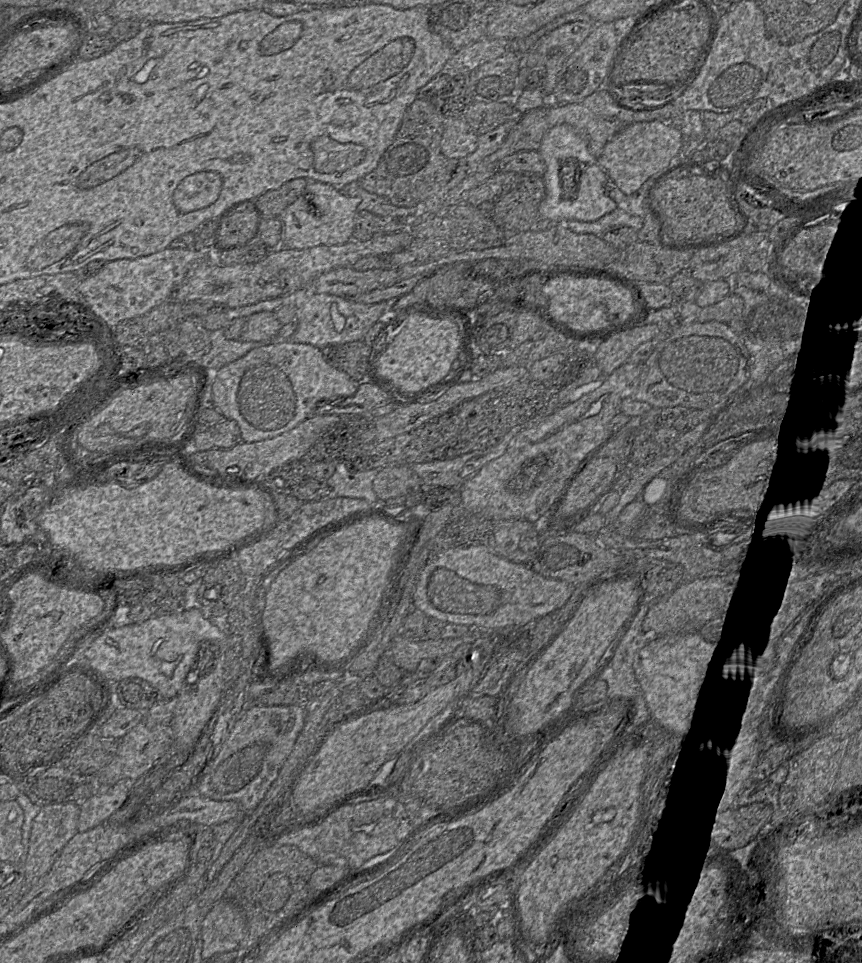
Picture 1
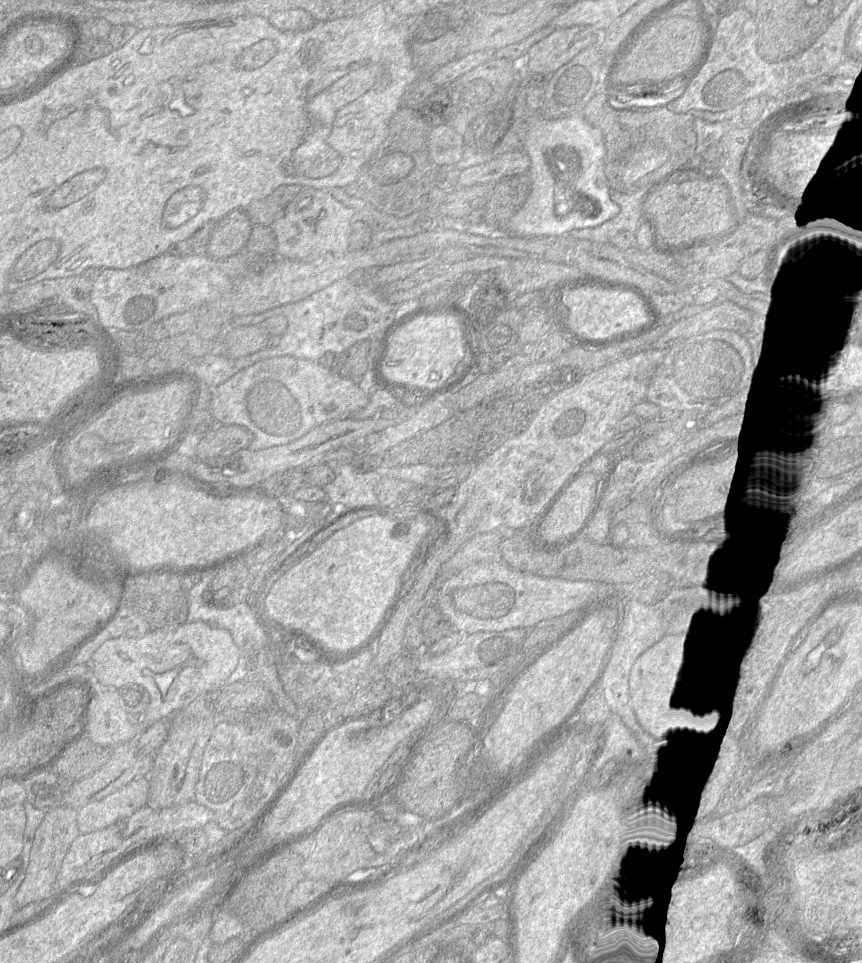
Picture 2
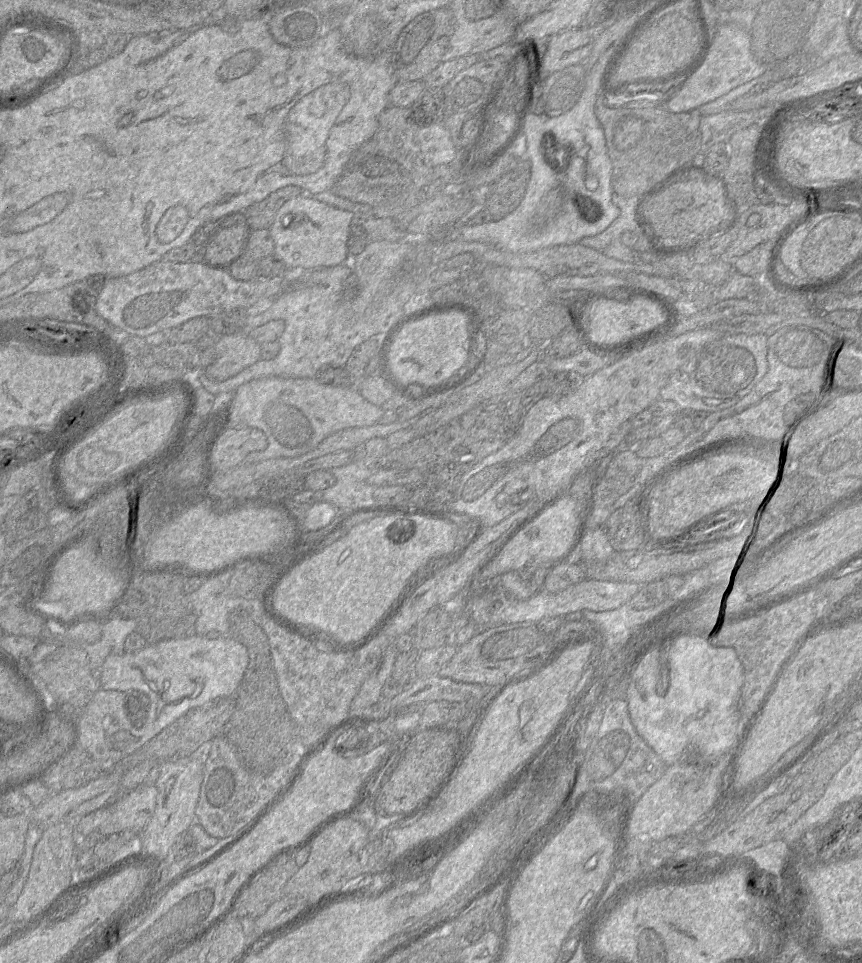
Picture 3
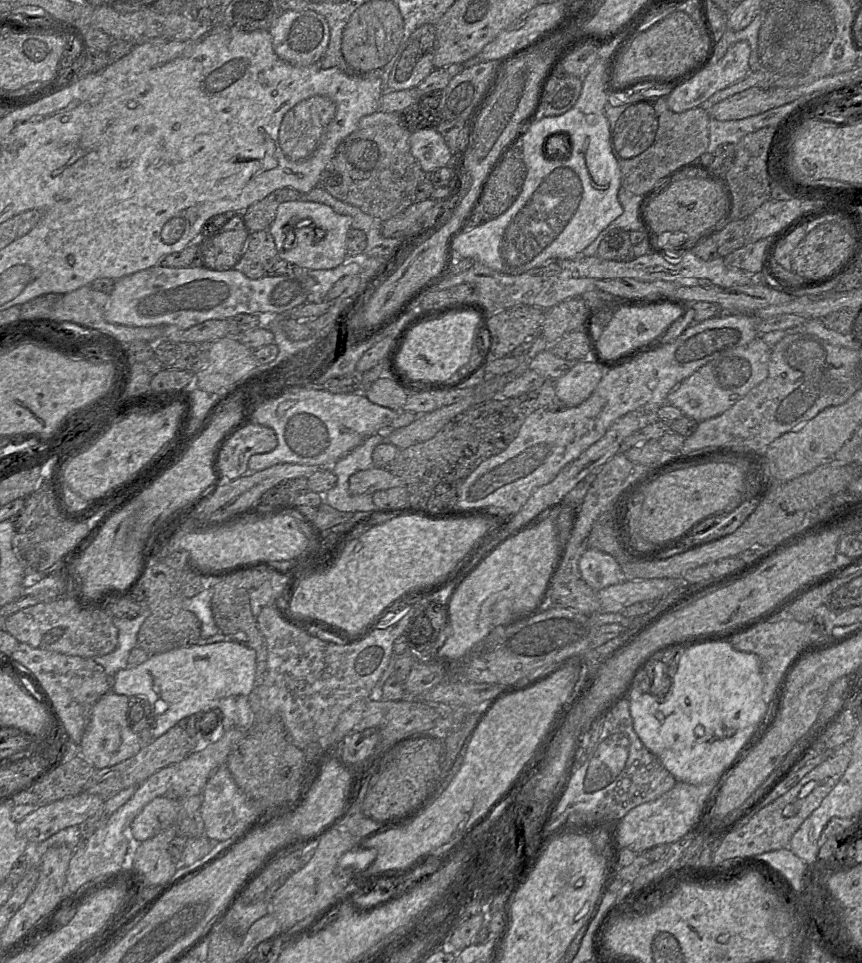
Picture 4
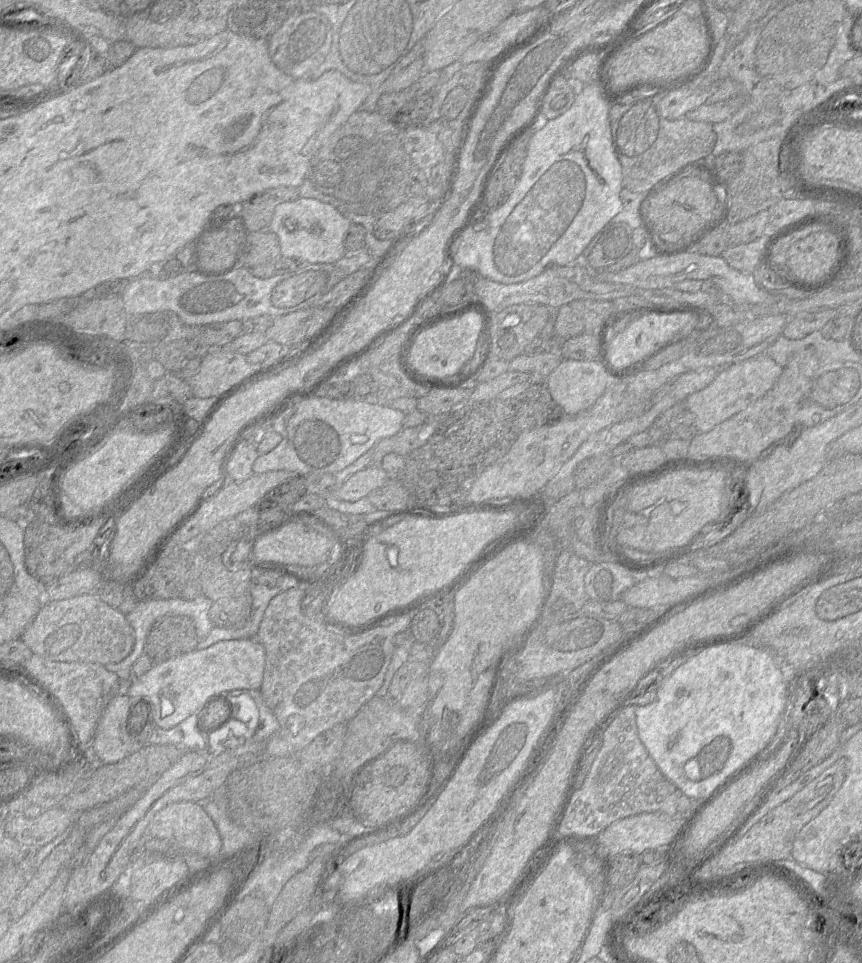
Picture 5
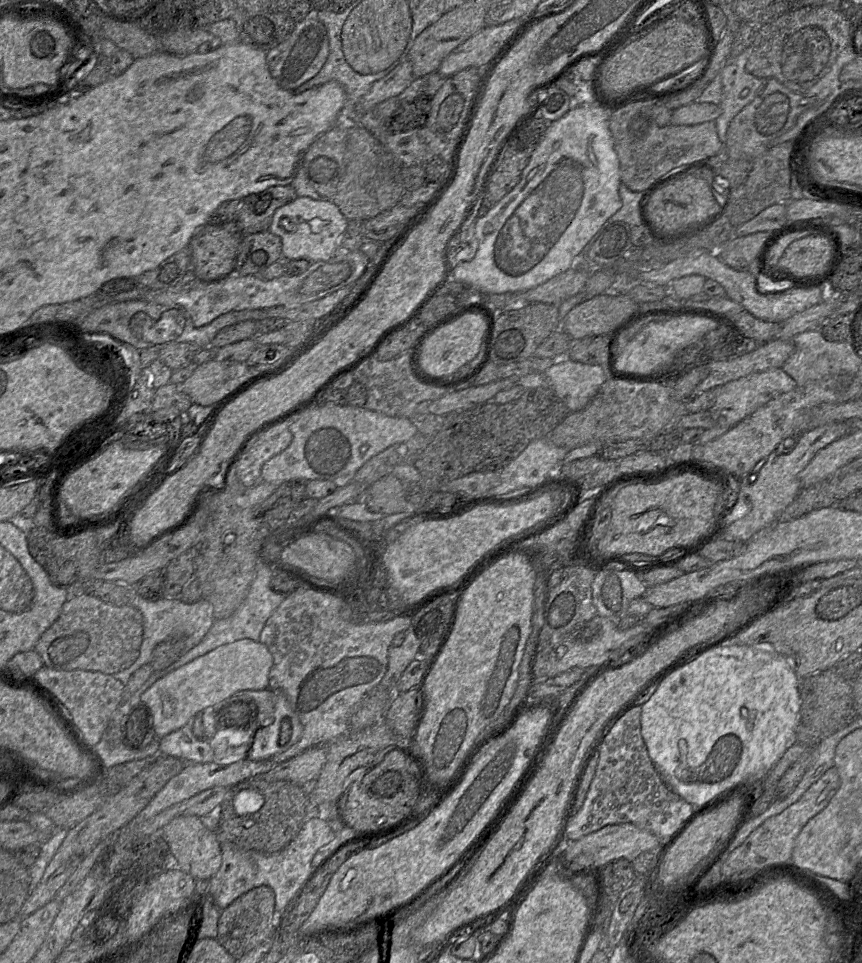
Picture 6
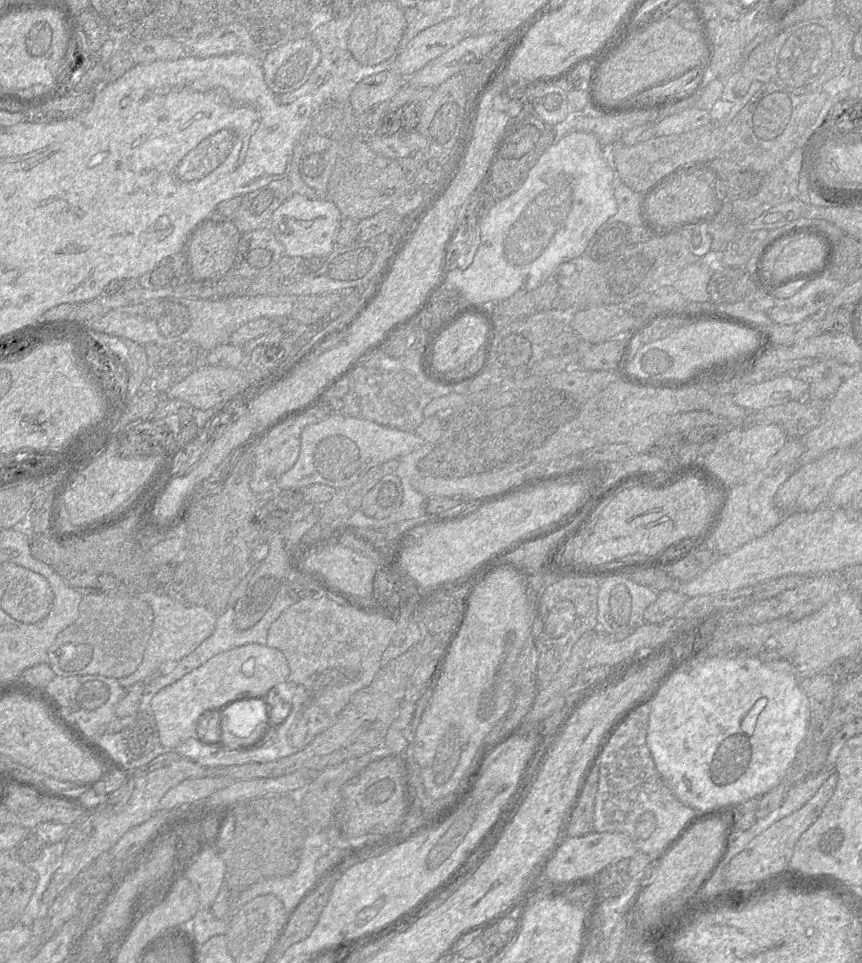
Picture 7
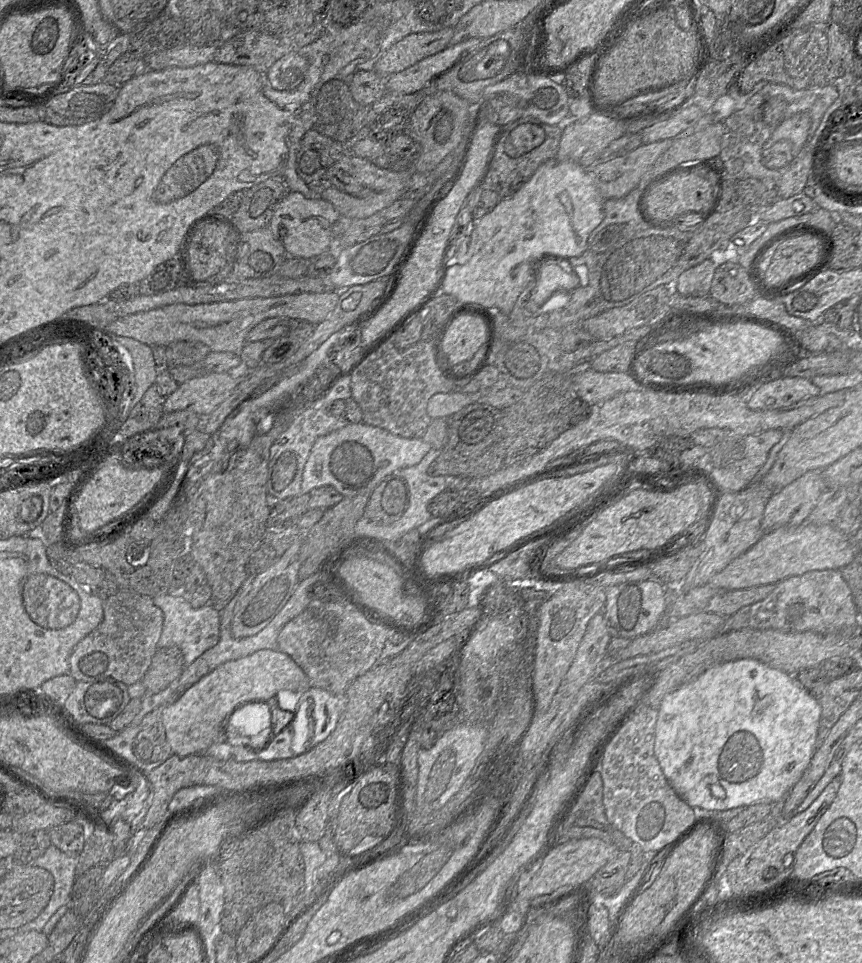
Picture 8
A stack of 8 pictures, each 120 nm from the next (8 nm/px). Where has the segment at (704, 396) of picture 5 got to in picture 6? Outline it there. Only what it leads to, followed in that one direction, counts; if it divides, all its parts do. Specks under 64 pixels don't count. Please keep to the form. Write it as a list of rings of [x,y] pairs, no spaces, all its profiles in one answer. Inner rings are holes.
[[[782,368],[753,373],[717,387],[715,402],[711,409],[708,410],[713,415],[715,426],[704,430],[698,444],[704,445],[720,437],[761,406],[781,394],[794,390],[796,387],[795,380],[784,372]]]

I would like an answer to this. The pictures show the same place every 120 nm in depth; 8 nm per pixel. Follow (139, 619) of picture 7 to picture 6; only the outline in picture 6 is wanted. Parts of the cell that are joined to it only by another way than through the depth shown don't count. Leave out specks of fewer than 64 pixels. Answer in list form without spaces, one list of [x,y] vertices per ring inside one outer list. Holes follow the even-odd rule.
[[[82,594],[82,595],[71,595],[69,599],[65,601],[62,606],[59,617],[55,622],[41,635],[38,642],[36,643],[34,650],[40,655],[44,666],[62,671],[71,671],[71,670],[85,670],[85,671],[97,671],[104,674],[113,675],[119,671],[122,671],[130,667],[135,660],[138,658],[140,653],[140,646],[142,643],[143,637],[143,619],[140,611],[130,605],[123,606],[114,606],[112,604],[106,603],[101,599],[91,595],[91,594]]]

